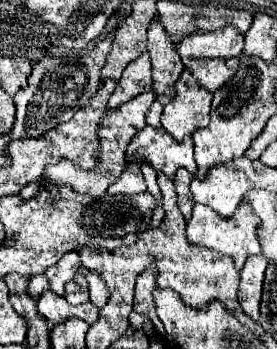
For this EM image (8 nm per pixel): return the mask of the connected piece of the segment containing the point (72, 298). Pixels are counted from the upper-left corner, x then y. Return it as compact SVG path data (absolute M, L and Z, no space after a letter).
M88 283L85 284L85 290L82 289L77 293L66 293L65 299L72 305L77 306L80 304L86 303L86 301L89 301L89 288Z

